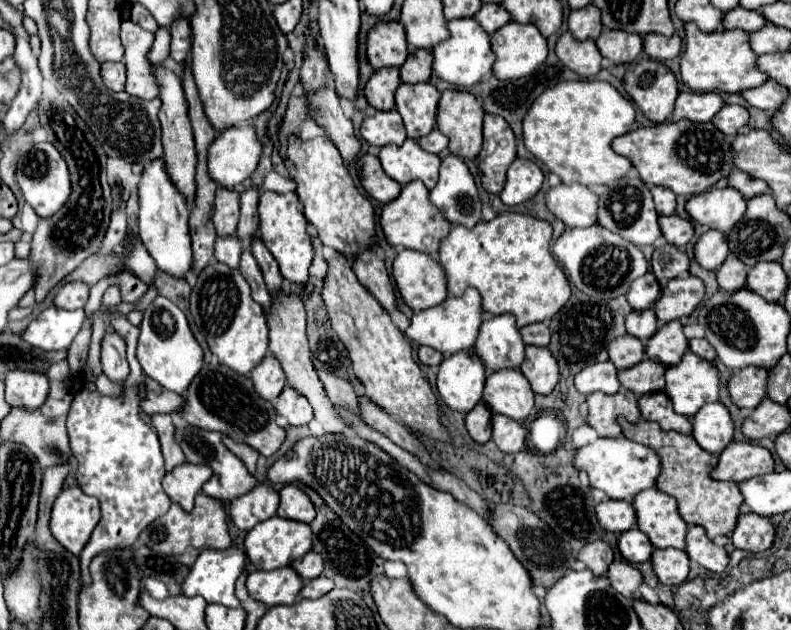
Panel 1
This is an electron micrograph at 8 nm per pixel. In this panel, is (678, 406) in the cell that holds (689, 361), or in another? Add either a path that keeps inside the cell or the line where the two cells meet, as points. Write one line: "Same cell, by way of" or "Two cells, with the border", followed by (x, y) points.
Same cell, by way of (693, 381), (680, 401)

